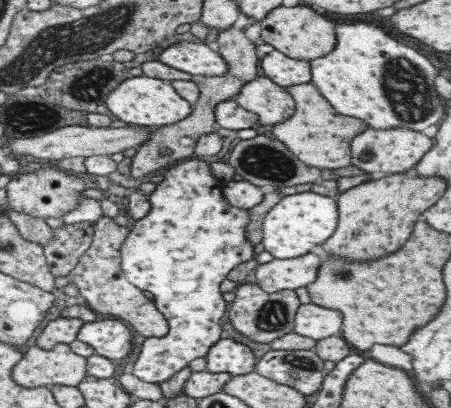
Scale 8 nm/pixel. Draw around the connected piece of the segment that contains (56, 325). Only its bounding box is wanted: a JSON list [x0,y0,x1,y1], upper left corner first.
[35,315,83,350]

